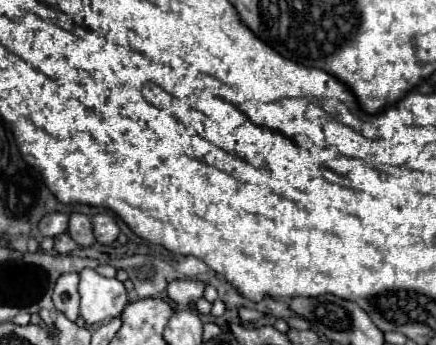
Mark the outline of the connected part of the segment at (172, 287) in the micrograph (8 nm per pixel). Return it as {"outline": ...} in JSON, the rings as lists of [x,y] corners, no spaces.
{"outline":[[[181,279],[181,281],[171,281],[167,285],[167,295],[171,301],[175,301],[177,305],[189,307],[191,303],[195,303],[199,297],[203,297],[203,289],[205,283],[201,281],[193,281],[193,279]]]}

